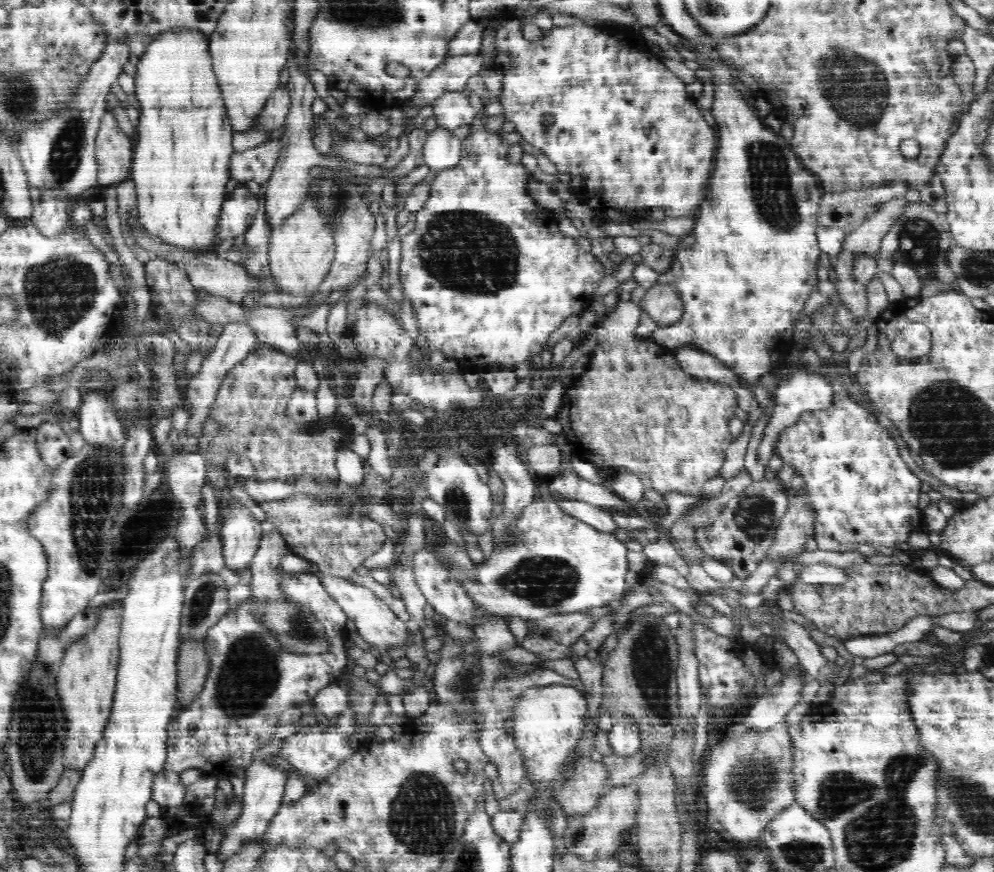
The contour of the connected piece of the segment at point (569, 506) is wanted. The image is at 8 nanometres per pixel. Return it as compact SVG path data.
M554 500L564 512L568 515L574 516L582 520L585 524L590 524L599 532L607 534L614 534L619 527L612 518L612 511L607 508L597 507L593 504L580 501L580 500Z

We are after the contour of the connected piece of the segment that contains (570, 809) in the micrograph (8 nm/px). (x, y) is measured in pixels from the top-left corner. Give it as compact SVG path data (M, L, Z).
M600 758L580 760L568 784L556 792L556 801L567 818L572 818L574 814L588 814L597 808L599 798L608 791L606 774L608 767L600 763Z

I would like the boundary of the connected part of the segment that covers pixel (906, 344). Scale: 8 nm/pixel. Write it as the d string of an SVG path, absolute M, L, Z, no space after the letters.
M908 322L896 333L891 344L894 354L902 359L916 360L931 351L931 332L920 322Z

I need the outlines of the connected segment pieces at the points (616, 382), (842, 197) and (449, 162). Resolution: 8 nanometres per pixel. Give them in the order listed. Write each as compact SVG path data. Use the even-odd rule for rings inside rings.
M618 300L613 310L598 319L598 322L590 330L592 336L596 336L596 346L594 352L592 352L590 368L578 378L578 382L574 382L574 386L570 386L566 390L566 394L563 394L564 406L558 412L556 420L562 426L561 432L565 436L566 444L570 446L571 454L574 456L578 456L580 459L584 458L601 469L607 469L608 472L616 470L633 472L642 481L646 489L654 488L661 495L666 494L666 492L700 495L703 492L703 484L709 478L718 475L718 470L722 468L724 458L726 458L726 449L734 440L730 434L728 424L730 419L735 416L734 412L738 408L736 393L727 384L711 383L684 372L677 361L676 351L673 348L660 345L657 341L652 340L652 335L640 336L640 332L636 332L640 317L640 309L631 300Z
M893 182L874 189L823 193L818 225L821 228L845 229L848 232L873 215L882 203L904 197L909 189L905 183Z
M437 126L429 129L423 146L423 159L432 172L455 167L462 158L461 142L451 130Z

